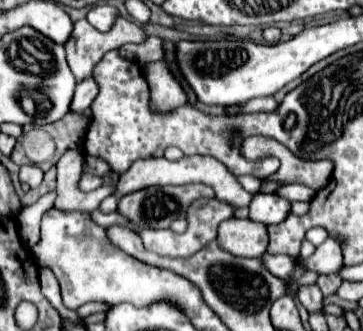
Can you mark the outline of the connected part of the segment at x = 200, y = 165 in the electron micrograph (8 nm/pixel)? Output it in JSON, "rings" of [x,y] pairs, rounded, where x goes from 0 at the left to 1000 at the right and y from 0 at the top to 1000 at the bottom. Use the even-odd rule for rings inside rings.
{"rings":[[[556,468],[501,474],[496,486],[479,486],[479,492],[463,486],[457,474],[435,474],[435,480],[413,474],[413,480],[375,486],[347,523],[331,529],[320,589],[336,595],[336,589],[353,589],[353,583],[419,565],[419,559],[512,559],[512,553],[567,553],[567,559],[590,565],[595,601],[623,607],[623,613],[634,613],[645,625],[683,625],[694,595],[700,595],[694,583],[683,583],[683,577],[672,577],[661,565],[650,535],[639,523],[628,523],[628,511],[606,486],[595,486],[590,474],[556,474]]]}

